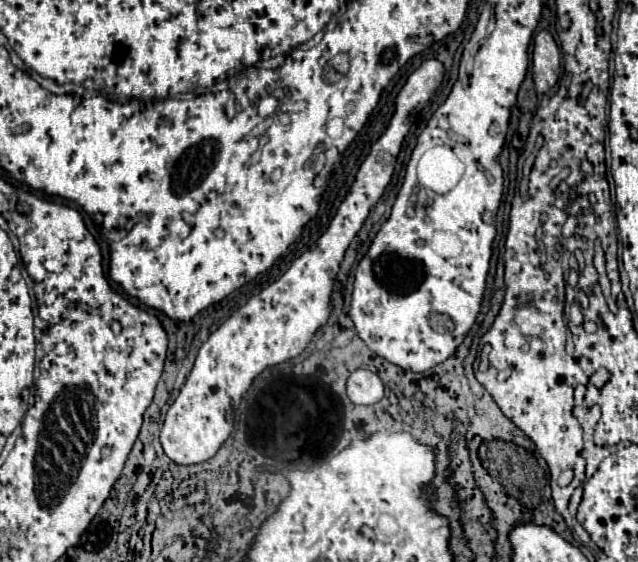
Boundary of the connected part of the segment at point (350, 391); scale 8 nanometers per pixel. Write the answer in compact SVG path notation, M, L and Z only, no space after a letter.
M355 370L347 380L347 398L353 404L375 404L383 396L383 384L367 370Z

